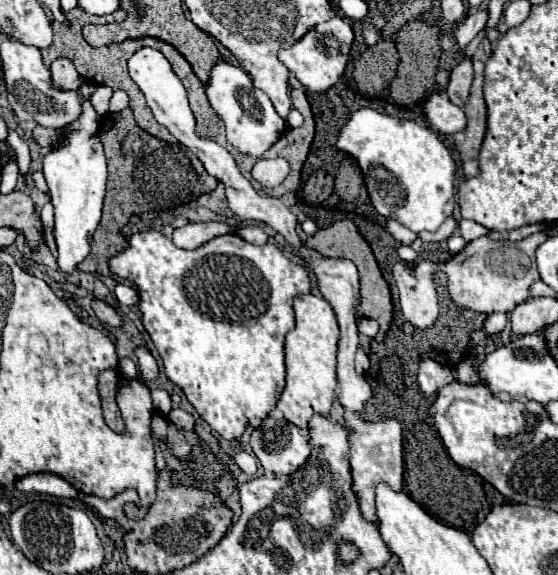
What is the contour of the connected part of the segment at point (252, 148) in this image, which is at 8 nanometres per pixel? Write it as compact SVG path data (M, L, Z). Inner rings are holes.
M220 60L212 68L206 96L212 110L224 120L228 142L242 154L262 156L284 134L284 120L274 110L270 98L266 98L266 94L262 94L262 90L252 84L250 76L244 70L228 64L226 60Z

